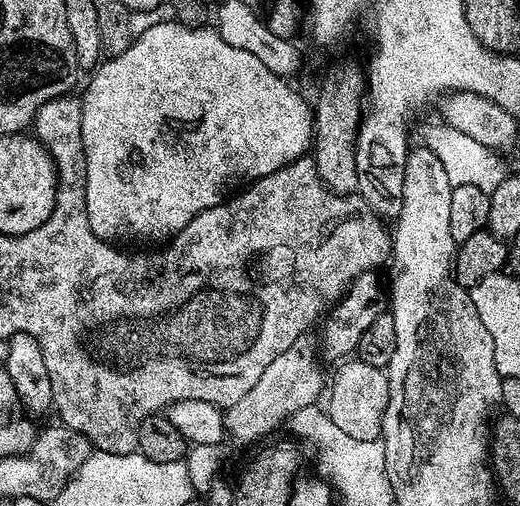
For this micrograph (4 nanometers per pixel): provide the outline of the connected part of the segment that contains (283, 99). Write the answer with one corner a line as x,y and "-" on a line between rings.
176,21
151,25
151,29
140,32
140,34
134,38
133,44
131,44
126,51
106,58
104,62
88,76
88,79
89,84
86,85
85,92
80,92
79,95
81,100
81,132
83,133
83,149
85,150
85,208
87,209
87,221
91,221
91,229
95,233
95,237
104,239
107,243
112,243
114,245
120,243
125,244
131,242
132,239
138,239
139,242
145,243
141,245
157,245
160,244
157,243
160,239
162,239
162,241
168,241
172,239
173,236
179,234
196,215
222,202
223,196
226,194
224,191
227,190
228,187
238,186
237,188
240,188
242,185
252,183
255,179
267,177
271,173
275,173
275,169
283,169
287,165
291,165
296,159
302,158
313,146
314,108
311,106
310,100
308,103
299,92
292,91
292,89
285,84
288,82
286,82
282,76
271,73
271,69
267,69
267,65
263,65
263,61
258,61
257,58
251,57
251,53
246,53
243,49
235,49
235,45
227,45
227,41
223,41
223,37
219,32
209,25
203,27
188,27

